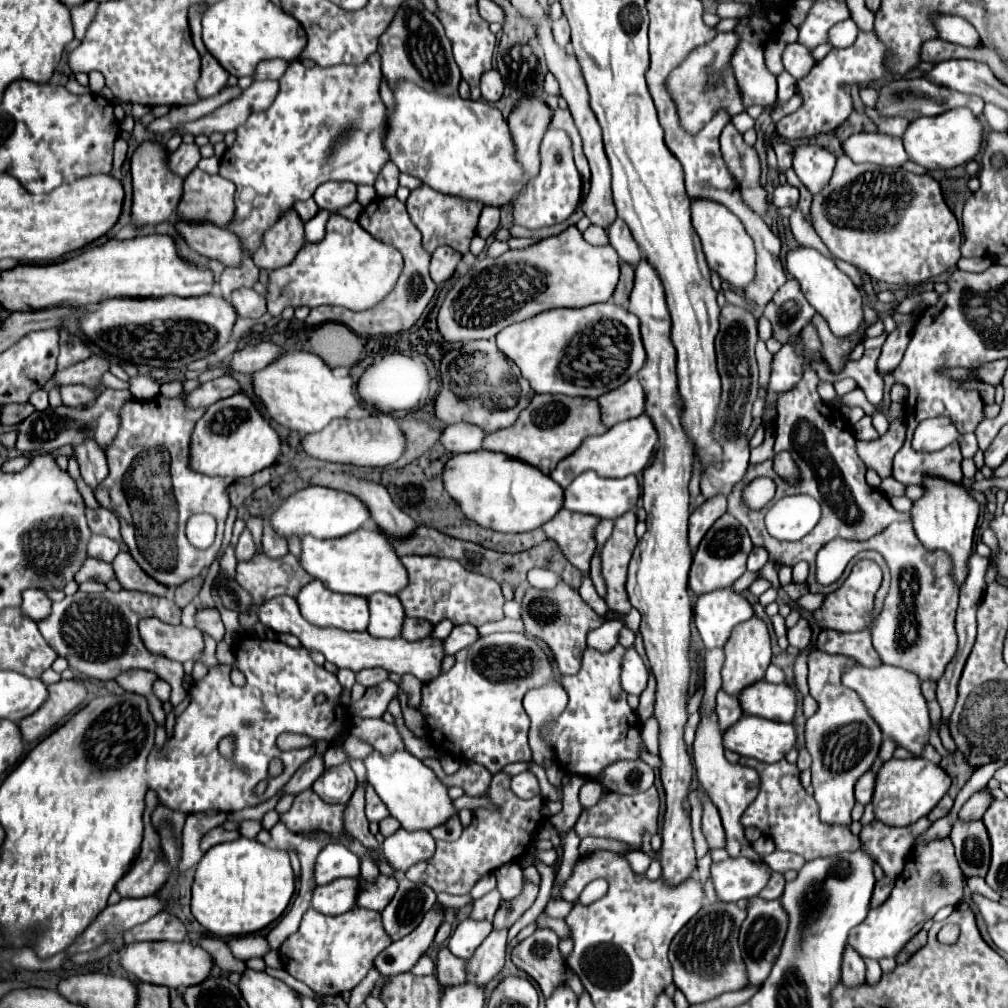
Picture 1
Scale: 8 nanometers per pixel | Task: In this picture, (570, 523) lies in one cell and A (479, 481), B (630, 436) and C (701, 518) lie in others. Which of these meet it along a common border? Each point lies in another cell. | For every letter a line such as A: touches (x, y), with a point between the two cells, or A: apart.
A: touches (551, 519)
B: apart
C: apart

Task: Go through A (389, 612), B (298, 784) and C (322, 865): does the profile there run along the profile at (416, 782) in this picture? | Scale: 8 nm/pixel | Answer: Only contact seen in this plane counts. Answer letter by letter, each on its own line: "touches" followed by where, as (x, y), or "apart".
A: apart
B: apart
C: apart

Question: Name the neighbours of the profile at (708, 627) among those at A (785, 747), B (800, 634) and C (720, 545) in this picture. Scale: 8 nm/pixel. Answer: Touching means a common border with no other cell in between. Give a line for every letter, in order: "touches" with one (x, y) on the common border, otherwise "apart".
A: apart
B: apart
C: touches (712, 590)

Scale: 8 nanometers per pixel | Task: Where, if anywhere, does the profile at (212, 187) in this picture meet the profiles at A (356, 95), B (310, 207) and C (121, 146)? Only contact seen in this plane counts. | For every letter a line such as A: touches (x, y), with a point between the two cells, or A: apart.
A: touches (235, 196)
B: apart
C: apart

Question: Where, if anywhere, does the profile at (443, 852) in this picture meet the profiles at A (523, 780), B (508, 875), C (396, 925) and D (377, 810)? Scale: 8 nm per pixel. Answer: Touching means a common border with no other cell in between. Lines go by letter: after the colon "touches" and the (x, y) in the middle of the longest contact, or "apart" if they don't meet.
A: touches (517, 795)
B: touches (504, 864)
C: touches (421, 882)
D: apart

